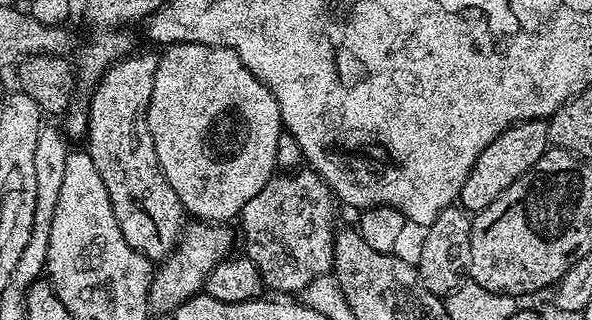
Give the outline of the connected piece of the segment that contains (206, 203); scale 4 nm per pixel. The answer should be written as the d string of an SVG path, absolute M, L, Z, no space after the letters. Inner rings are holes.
M173 44L164 47L159 56L157 74L153 78L153 98L147 117L149 134L153 134L153 146L157 150L157 162L161 162L161 170L165 178L169 178L169 186L177 190L177 198L183 204L184 213L191 215L192 212L196 221L210 222L215 226L222 222L231 222L227 220L233 219L234 216L236 219L242 213L245 202L249 202L249 198L254 198L256 194L261 194L261 186L265 186L271 181L271 177L276 175L277 138L281 131L277 98L273 98L271 91L247 69L245 62L241 62L237 54L233 54L233 50L204 44Z

